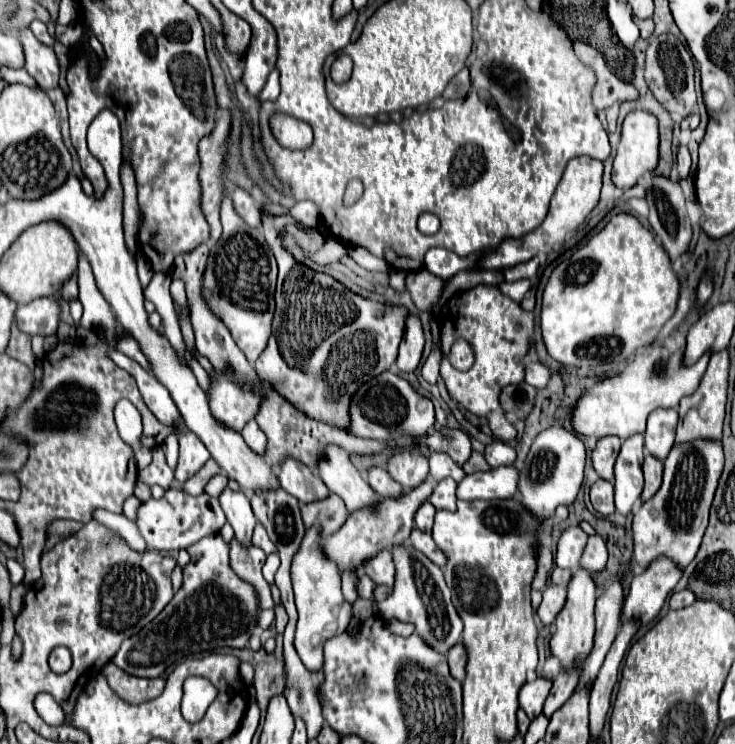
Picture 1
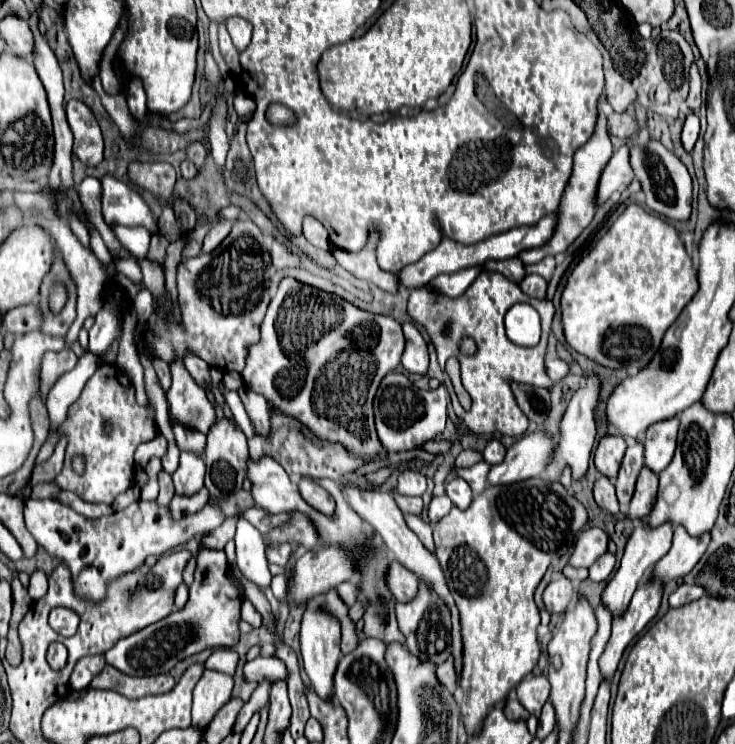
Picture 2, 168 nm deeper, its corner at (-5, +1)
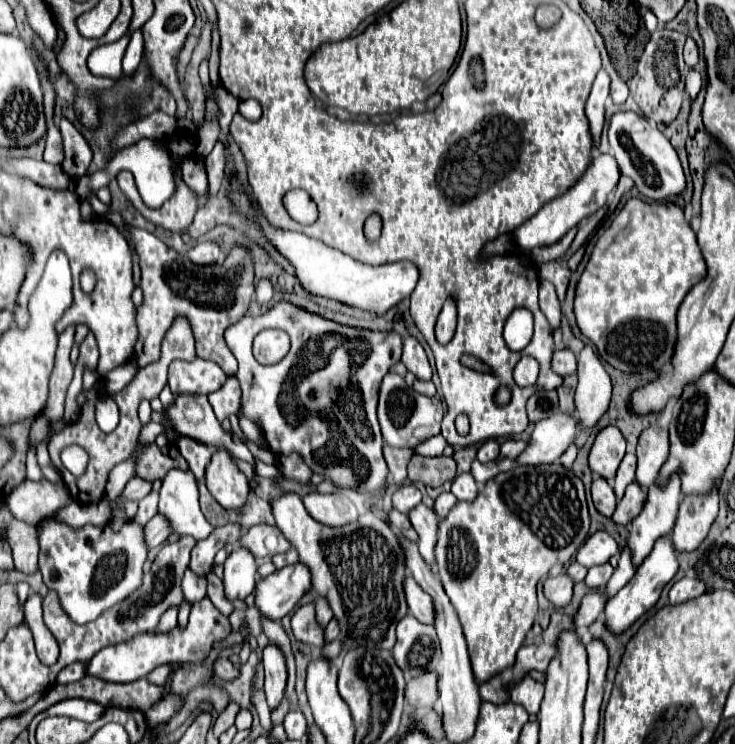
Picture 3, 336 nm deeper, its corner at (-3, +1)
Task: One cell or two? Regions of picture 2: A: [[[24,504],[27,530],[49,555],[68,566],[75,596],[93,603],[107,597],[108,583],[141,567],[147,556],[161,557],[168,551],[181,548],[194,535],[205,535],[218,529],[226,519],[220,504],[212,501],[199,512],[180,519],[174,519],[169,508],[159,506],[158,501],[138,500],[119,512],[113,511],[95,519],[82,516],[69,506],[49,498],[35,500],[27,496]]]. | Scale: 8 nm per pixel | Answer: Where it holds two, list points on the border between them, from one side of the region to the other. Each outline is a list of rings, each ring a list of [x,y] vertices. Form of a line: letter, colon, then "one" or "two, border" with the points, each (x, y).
A: one

